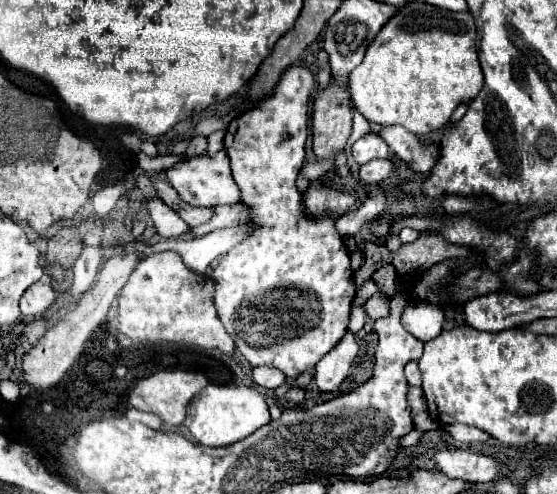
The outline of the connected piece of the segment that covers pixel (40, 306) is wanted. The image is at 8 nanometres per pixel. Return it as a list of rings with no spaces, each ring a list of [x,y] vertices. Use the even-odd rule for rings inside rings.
[[[34,283],[20,299],[20,311],[24,317],[38,317],[58,299],[58,293],[48,283]]]

